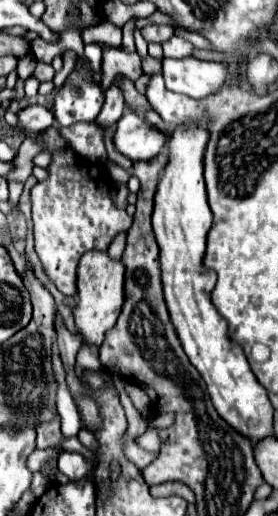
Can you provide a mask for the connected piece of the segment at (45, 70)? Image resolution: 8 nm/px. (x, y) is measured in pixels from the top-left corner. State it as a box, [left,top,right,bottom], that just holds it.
[32,62,55,82]

